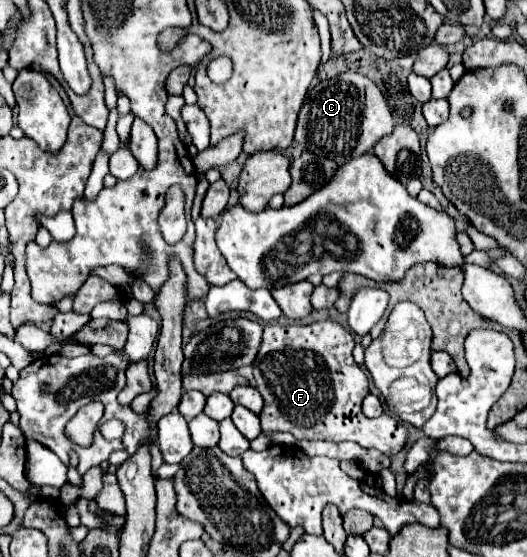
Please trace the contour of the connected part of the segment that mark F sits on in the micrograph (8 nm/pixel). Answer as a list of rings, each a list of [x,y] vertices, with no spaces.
[[[324,320],[314,324],[268,324],[264,328],[264,342],[256,356],[254,366],[254,386],[264,398],[264,410],[260,414],[264,432],[290,432],[296,440],[352,440],[364,448],[376,448],[382,454],[394,456],[406,444],[408,430],[396,418],[382,414],[380,418],[366,418],[362,414],[362,398],[368,394],[368,376],[352,358],[354,338],[338,322]]]

